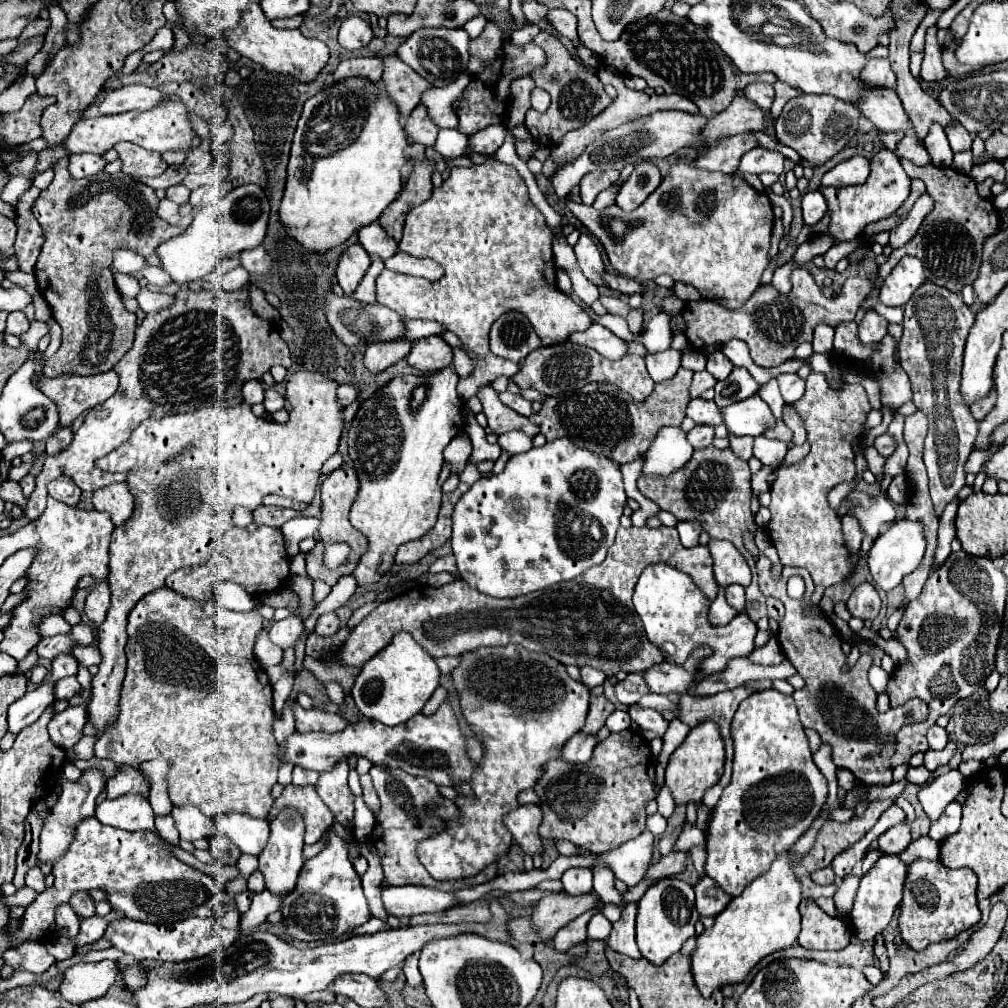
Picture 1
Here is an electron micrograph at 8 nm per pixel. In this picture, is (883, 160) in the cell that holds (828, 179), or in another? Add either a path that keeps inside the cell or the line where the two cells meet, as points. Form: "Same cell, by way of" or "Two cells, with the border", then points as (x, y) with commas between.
Two cells, with the border (821, 188), (840, 188), (861, 185), (862, 183), (865, 183), (868, 180), (871, 171), (870, 157)

